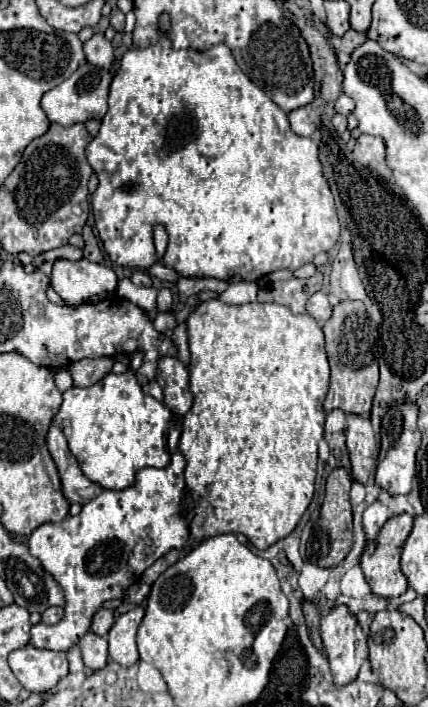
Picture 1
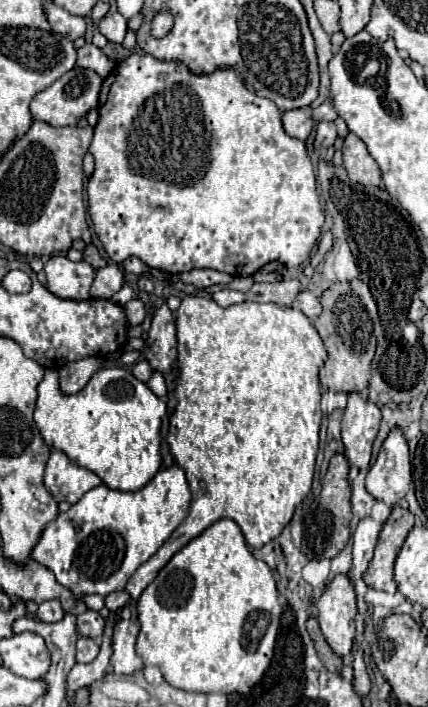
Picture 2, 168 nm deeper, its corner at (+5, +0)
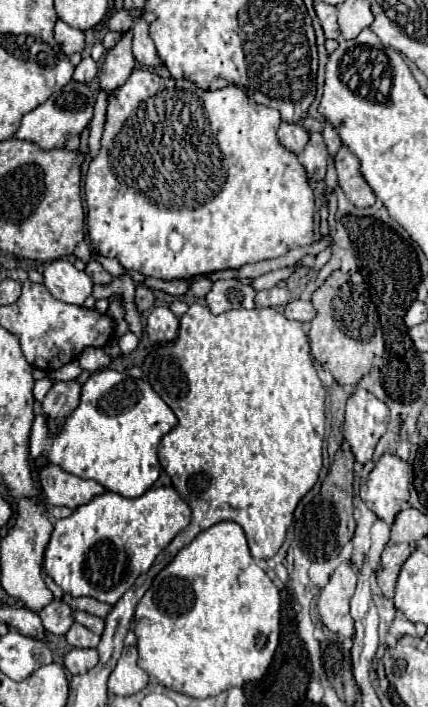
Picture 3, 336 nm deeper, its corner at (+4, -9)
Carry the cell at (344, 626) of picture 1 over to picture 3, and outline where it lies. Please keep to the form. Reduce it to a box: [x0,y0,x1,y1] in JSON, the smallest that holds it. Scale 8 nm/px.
[317,561,357,641]

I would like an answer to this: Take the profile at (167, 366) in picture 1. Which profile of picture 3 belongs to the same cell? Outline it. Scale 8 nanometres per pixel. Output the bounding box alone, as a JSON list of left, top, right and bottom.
[147,307,179,343]

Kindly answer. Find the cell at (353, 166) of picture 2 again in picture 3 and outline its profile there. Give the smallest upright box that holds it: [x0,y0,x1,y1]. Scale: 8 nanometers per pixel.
[335,145,377,207]

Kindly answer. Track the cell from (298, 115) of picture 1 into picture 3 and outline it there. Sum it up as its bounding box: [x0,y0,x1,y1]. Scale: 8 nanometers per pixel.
[277,123,309,155]

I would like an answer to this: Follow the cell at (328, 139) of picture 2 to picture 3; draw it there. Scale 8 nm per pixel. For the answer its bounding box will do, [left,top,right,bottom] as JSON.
[299,133,329,181]

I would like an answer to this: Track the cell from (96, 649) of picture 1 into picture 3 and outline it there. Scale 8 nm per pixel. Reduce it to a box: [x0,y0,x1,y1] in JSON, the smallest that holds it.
[65,649,99,675]

